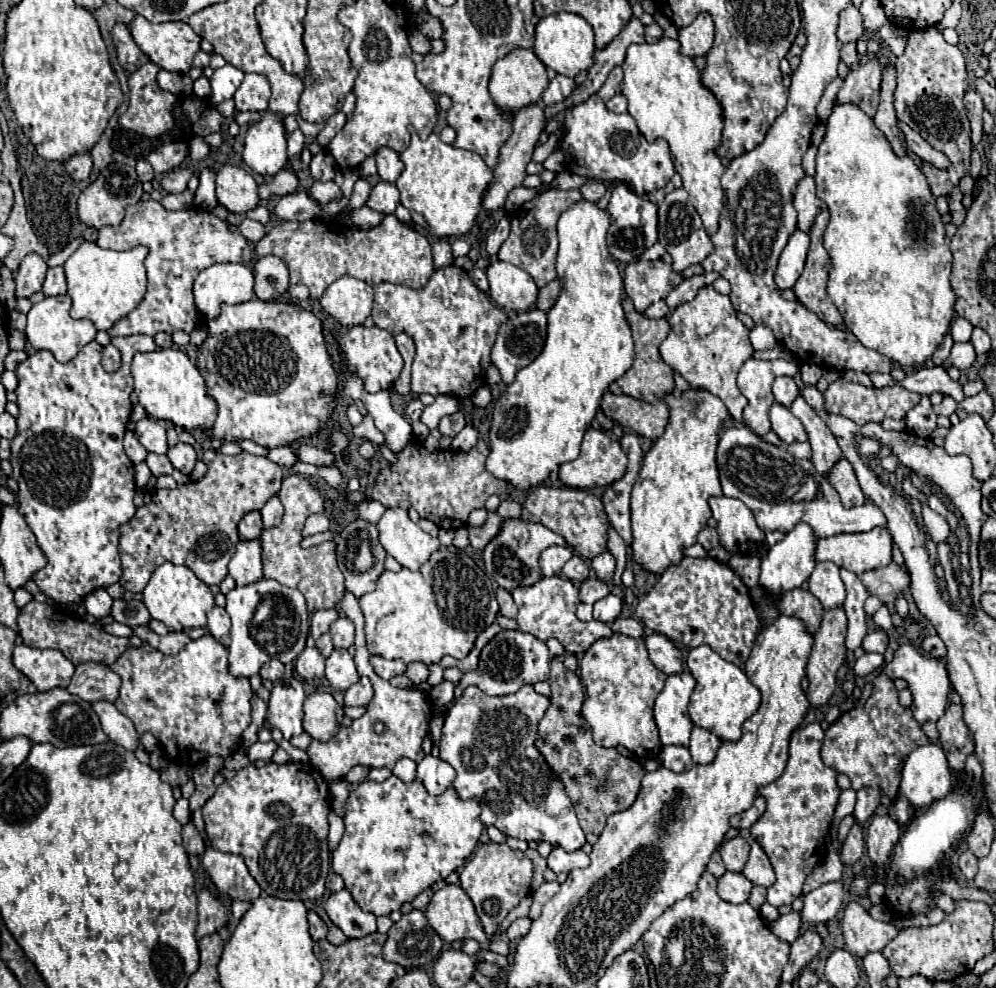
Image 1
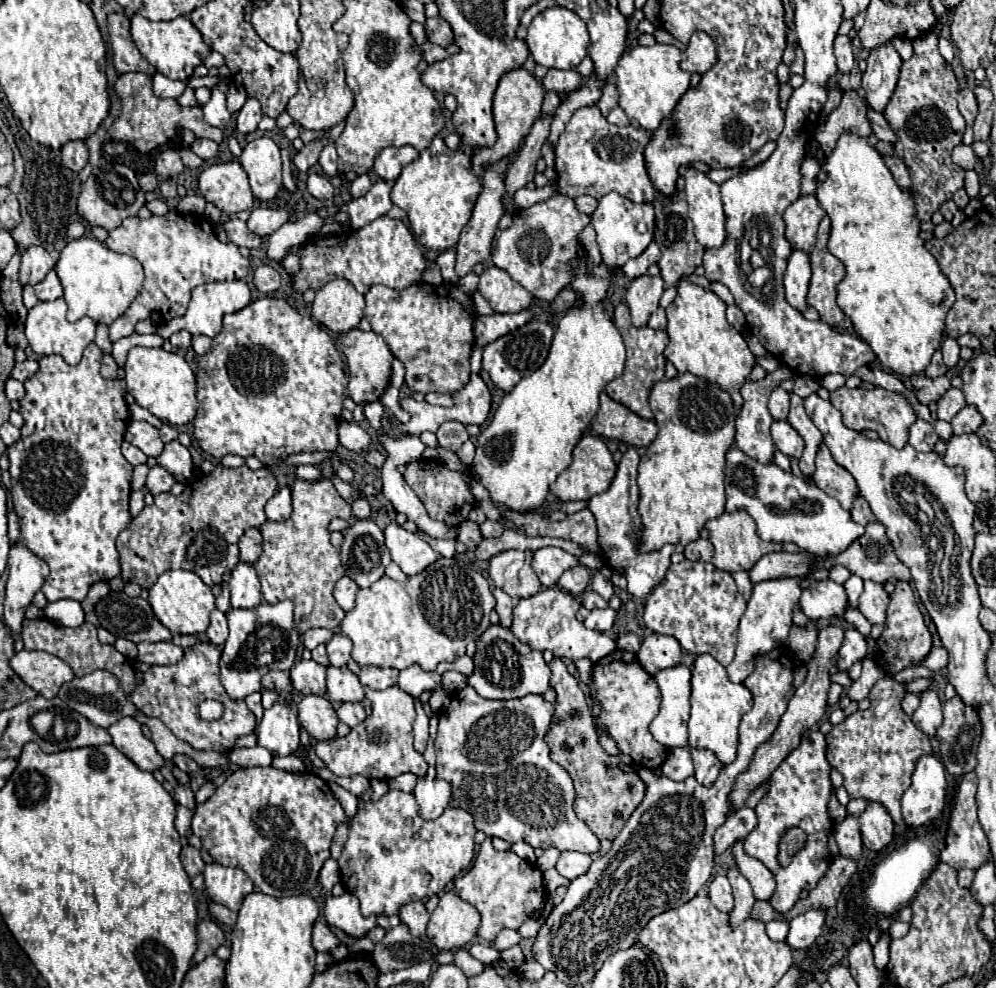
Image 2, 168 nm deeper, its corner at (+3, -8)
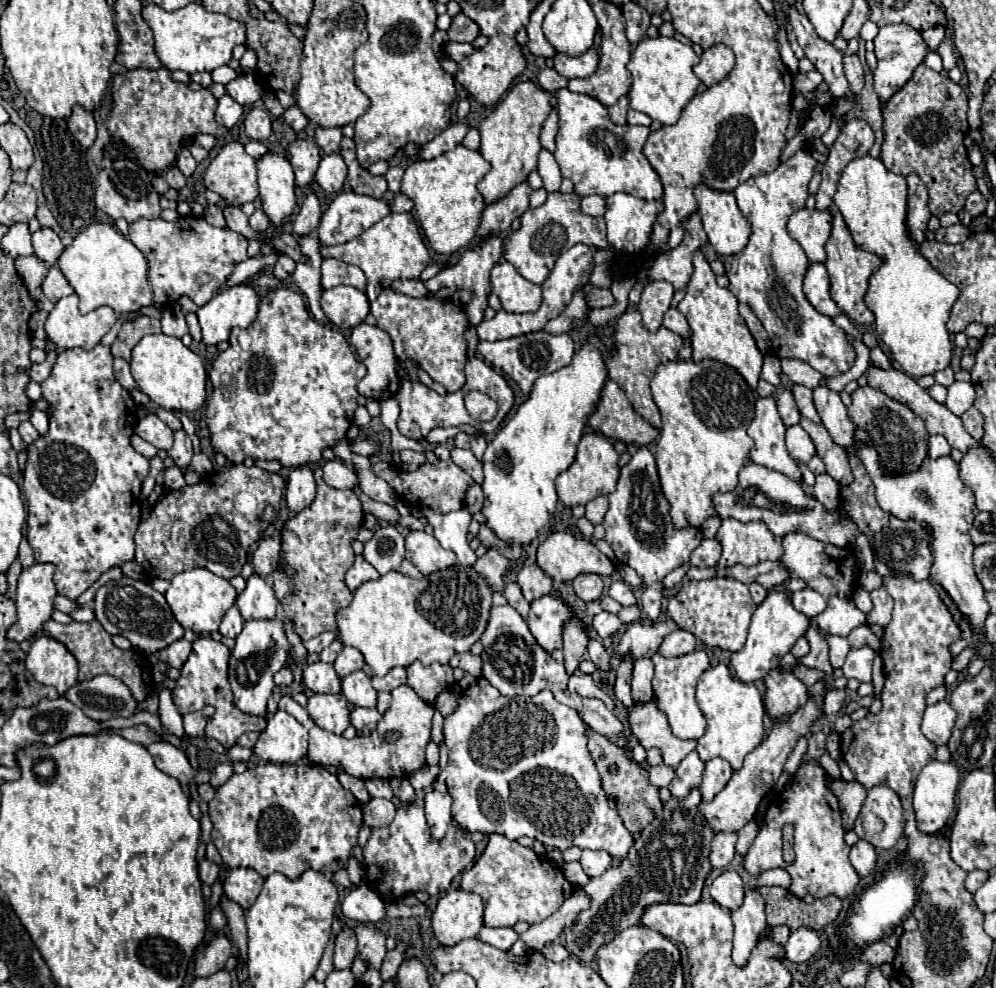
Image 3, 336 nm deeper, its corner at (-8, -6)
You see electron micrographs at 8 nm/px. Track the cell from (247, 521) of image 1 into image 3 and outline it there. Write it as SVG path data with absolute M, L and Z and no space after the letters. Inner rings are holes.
M268 537L264 539L258 549L254 551L254 573L260 575L262 579L268 579L272 575L272 571L278 567L278 559L280 559L280 541L278 537Z

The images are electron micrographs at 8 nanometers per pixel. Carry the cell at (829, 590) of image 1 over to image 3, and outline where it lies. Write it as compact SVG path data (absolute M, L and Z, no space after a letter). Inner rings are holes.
M814 589L796 591L790 595L790 601L798 611L802 611L808 617L814 617L826 609L826 599L822 599L822 595L818 595L818 591Z

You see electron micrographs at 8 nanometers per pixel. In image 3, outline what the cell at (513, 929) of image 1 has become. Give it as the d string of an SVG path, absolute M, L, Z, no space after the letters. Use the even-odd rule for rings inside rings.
M482 927L482 931L478 933L478 939L482 939L484 943L496 947L496 949L504 949L508 951L516 941L518 941L518 933L514 929L502 929L502 927Z

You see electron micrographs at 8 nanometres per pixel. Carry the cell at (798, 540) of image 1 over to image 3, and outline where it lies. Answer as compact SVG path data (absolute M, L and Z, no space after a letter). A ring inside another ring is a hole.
M786 591L768 593L764 603L758 605L758 609L752 615L748 639L742 651L736 651L730 655L730 669L734 677L744 683L764 679L772 669L778 667L780 659L792 649L792 645L806 633L808 627L810 627L810 619L792 607L790 595Z

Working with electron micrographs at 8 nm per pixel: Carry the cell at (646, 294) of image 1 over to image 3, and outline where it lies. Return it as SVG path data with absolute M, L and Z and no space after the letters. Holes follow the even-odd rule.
M652 281L644 287L642 299L638 303L638 311L648 331L654 333L660 329L664 313L670 309L672 295L674 295L674 289L666 281Z

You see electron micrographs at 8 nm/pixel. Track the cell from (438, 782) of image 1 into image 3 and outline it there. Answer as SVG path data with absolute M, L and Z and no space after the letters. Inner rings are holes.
M428 791L424 797L424 807L426 807L426 821L430 825L430 839L438 841L446 835L448 825L452 821L452 815L450 815L452 797L448 793Z

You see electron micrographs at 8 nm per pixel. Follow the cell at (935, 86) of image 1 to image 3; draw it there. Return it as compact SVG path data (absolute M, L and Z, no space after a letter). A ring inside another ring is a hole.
M924 63L916 67L912 79L882 107L884 143L880 159L884 167L896 175L908 177L910 173L916 173L922 179L930 195L928 207L934 217L948 211L962 211L966 197L976 191L972 163L964 147L964 137L970 131L966 111L968 99L962 87ZM940 209L944 213L940 213Z

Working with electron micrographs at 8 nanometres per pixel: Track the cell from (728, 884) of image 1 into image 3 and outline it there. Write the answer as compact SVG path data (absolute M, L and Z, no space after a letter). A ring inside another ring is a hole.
M724 871L710 885L710 895L720 907L736 911L744 899L744 883L736 871Z

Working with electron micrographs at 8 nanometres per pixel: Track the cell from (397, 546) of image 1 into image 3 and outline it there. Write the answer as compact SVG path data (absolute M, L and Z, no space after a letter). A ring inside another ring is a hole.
M410 531L406 537L406 559L422 573L432 575L444 571L456 563L454 553L446 551L434 535L426 531Z

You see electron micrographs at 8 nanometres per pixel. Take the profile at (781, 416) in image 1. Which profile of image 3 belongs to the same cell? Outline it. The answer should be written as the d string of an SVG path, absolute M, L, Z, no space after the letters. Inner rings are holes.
M792 425L786 429L786 447L798 463L808 463L816 455L816 447L810 435L800 425Z

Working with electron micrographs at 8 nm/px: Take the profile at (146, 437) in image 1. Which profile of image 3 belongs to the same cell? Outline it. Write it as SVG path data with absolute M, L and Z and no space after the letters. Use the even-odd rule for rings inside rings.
M148 415L146 419L140 419L136 425L136 435L152 443L156 449L168 451L172 447L172 429L164 421L160 421L156 415Z

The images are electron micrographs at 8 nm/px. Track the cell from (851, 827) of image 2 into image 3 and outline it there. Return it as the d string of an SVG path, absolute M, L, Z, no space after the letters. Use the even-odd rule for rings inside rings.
M860 839L852 847L852 851L850 851L850 863L852 863L852 867L856 869L856 873L860 877L870 875L872 869L874 869L874 865L876 865L876 851L874 851L874 847L870 843L866 843L866 841Z

